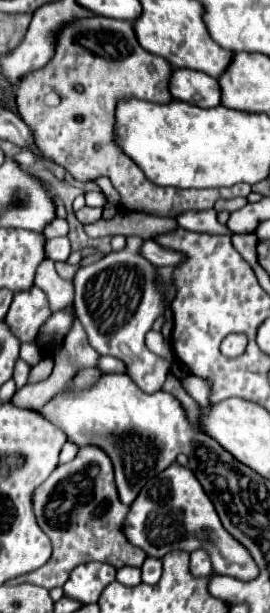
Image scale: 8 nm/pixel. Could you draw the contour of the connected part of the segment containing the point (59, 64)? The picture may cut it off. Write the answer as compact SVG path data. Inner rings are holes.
M107 17L73 21L61 35L61 41L57 41L53 61L45 69L29 73L17 87L17 111L33 129L35 145L45 157L63 165L79 181L93 181L101 175L109 177L121 195L121 207L127 211L175 219L185 211L213 209L217 199L247 197L251 193L247 183L237 183L227 189L157 187L115 143L117 103L123 99L143 99L167 105L173 99L169 91L171 73L173 67L163 57L139 45L131 21ZM77 85L81 85L83 91L77 91Z

